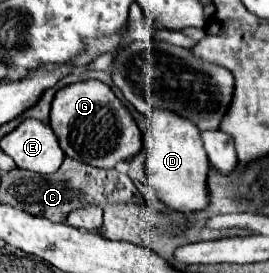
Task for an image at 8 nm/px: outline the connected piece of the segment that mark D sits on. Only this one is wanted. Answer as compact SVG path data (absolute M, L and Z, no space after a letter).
M155 110L151 118L151 136L153 146L147 158L147 180L153 186L157 198L171 210L191 214L209 206L209 188L207 188L207 172L209 160L201 142L201 132L191 124L191 120L183 120L181 116Z

